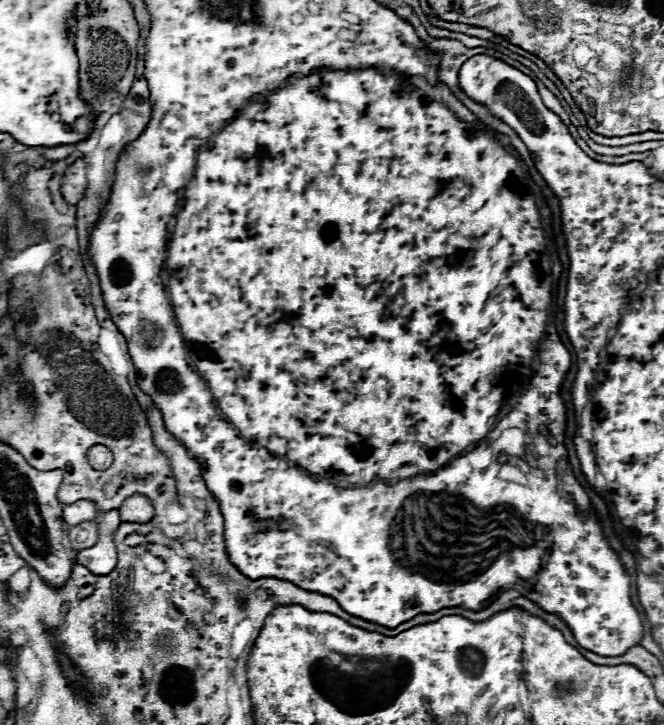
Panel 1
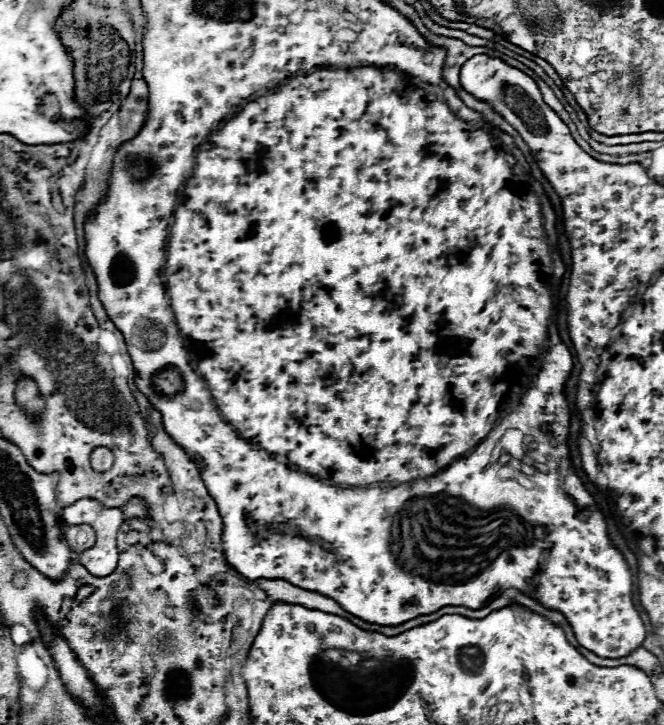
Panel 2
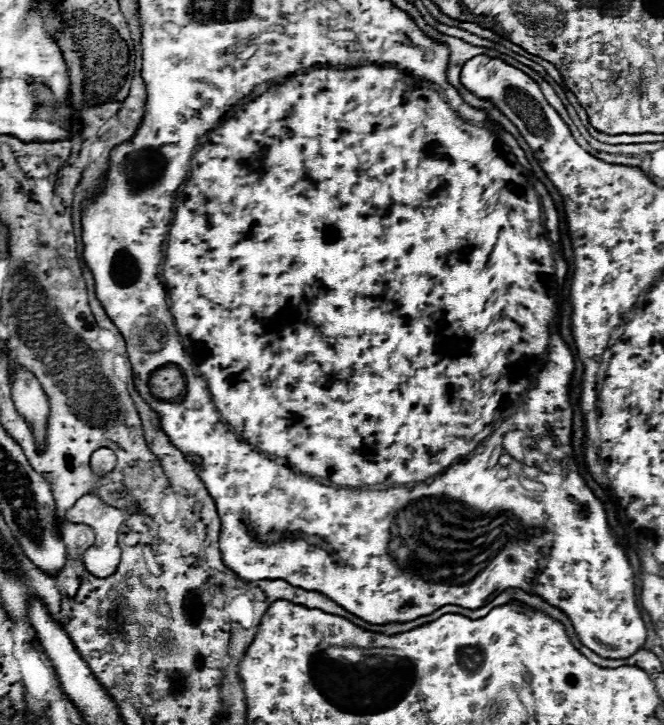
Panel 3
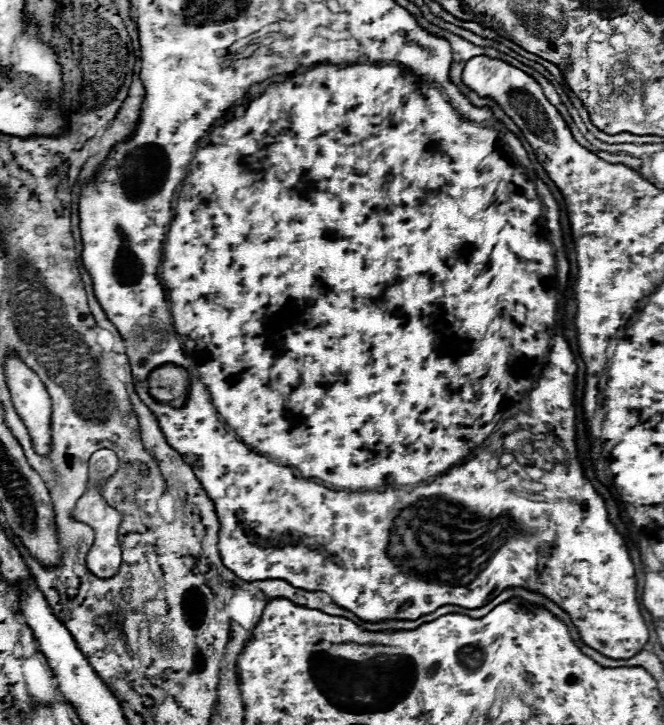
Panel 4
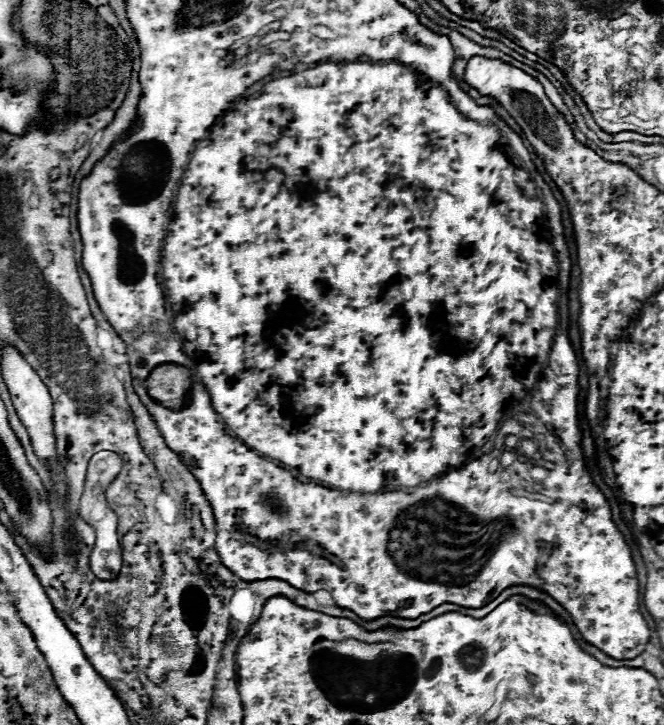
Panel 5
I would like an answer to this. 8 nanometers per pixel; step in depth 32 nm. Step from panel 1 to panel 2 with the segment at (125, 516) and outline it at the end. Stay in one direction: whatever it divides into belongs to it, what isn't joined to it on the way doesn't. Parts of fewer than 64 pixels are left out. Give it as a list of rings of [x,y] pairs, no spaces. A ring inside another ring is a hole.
[[[132,500],[130,504],[126,504],[124,508],[122,508],[122,512],[124,512],[124,516],[126,518],[140,518],[140,516],[148,516],[148,510],[146,510],[146,506],[144,504],[140,504],[138,500]]]

